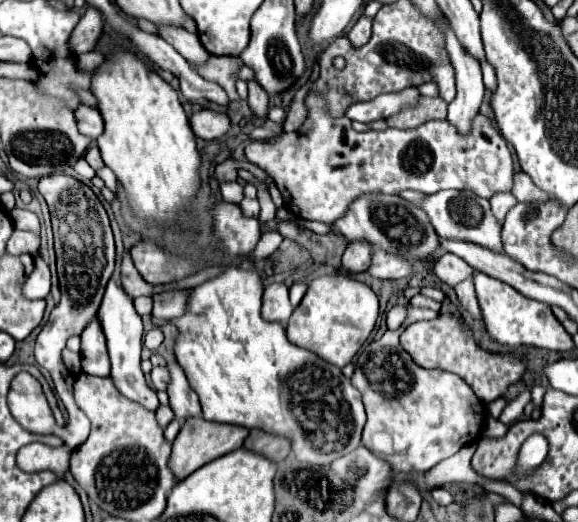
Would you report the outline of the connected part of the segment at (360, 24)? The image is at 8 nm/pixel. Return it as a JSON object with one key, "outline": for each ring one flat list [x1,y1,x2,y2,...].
{"outline":[[360,16,360,20,354,24,354,28,348,32,348,40,352,42,354,48,362,48,368,40,370,40,370,28,372,28,372,20]]}

